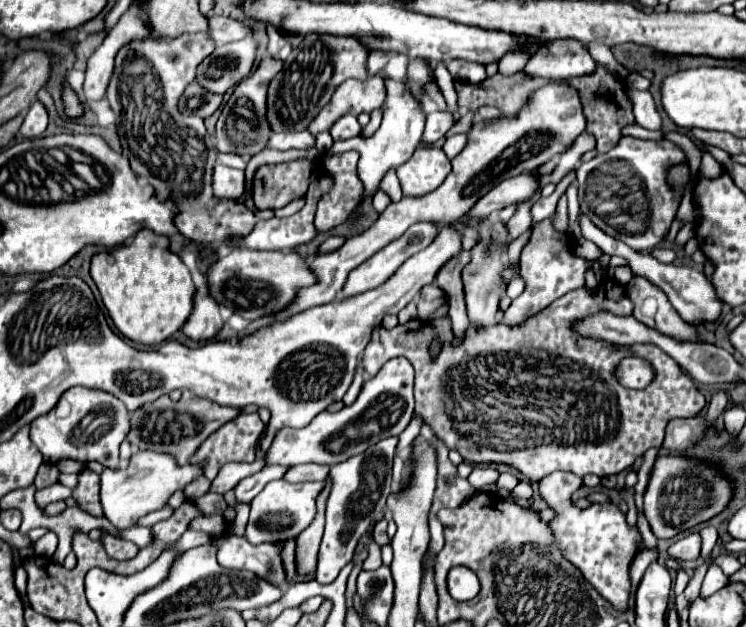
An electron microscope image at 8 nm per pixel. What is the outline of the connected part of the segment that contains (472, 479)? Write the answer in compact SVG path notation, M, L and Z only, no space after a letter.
M476 467L473 469L471 474L468 477L469 483L474 488L480 488L484 485L494 483L498 479L500 472L494 468L479 468Z

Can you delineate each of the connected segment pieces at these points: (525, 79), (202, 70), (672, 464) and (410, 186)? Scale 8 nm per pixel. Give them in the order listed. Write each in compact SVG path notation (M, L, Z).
M524 71L514 73L512 77L504 77L502 73L496 73L482 83L460 83L456 81L456 93L458 93L458 107L468 111L478 111L484 105L492 105L502 111L502 115L510 117L516 115L526 99L530 99L530 93L534 93L538 87L544 87L546 83L558 83L556 79L544 79L544 77L530 77Z
M246 37L236 43L218 45L210 57L206 57L196 71L200 87L214 95L224 95L238 81L248 77L256 57L256 41Z
M660 455L654 463L652 477L644 495L644 515L658 539L670 539L680 531L692 529L698 523L712 519L728 505L730 495L730 481L720 477L714 467L680 455Z
M440 147L416 149L412 159L396 169L404 195L426 195L442 185L450 173L450 159Z

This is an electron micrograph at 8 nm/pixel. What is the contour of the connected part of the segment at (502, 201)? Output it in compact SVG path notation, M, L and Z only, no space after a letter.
M518 175L512 179L504 179L498 183L498 187L492 187L486 197L478 199L478 203L470 209L470 215L478 217L488 217L492 211L500 211L508 205L516 205L536 191L538 183L532 175Z

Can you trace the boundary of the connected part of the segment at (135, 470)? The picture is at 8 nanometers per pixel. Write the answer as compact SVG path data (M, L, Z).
M138 451L130 457L126 467L118 467L118 469L106 467L102 471L102 481L100 481L102 485L100 501L102 501L104 517L118 529L134 527L138 519L146 517L152 511L162 509L172 497L172 493L184 489L196 477L204 475L206 463L208 461L178 465L178 461L172 455L158 453L158 451Z

